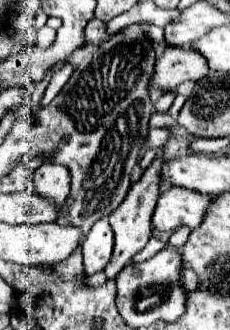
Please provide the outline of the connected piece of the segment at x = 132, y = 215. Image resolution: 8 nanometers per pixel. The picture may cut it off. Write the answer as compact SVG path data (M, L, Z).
M162 153L152 161L152 165L142 173L142 177L130 187L130 191L126 193L122 205L118 205L118 209L114 209L114 213L110 215L110 225L114 231L114 253L110 263L106 265L104 273L108 279L114 279L124 265L138 253L144 249L146 241L152 237L152 229L150 229L150 217L154 213L154 205L158 201L158 193L160 193L160 185L158 185L158 167L162 167Z

